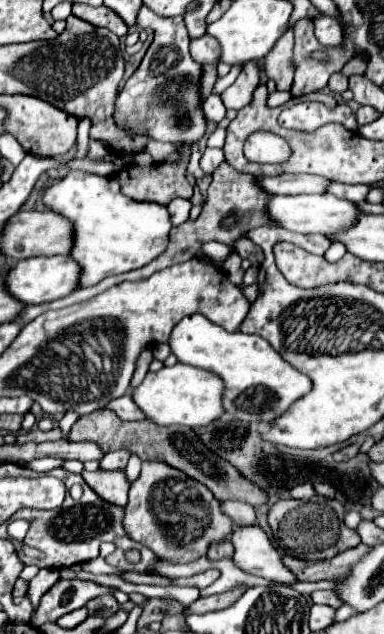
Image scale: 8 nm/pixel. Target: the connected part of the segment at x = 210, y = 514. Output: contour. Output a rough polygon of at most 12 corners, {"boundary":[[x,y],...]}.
{"boundary":[[145,461],[123,527],[191,563],[233,521],[199,481]]}

